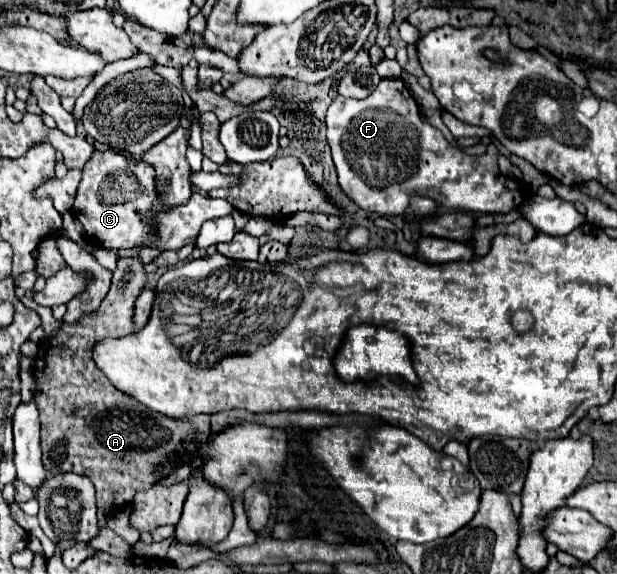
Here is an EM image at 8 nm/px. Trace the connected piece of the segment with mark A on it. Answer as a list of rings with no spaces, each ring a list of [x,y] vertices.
[[[120,258],[114,270],[110,292],[102,300],[100,308],[96,312],[82,316],[76,324],[62,324],[56,336],[50,338],[50,344],[48,344],[48,338],[40,344],[38,356],[34,358],[34,376],[36,376],[34,402],[38,406],[40,424],[42,424],[40,434],[42,434],[44,468],[52,474],[74,472],[74,474],[88,476],[96,488],[96,506],[100,514],[108,514],[110,510],[128,504],[136,490],[152,488],[160,478],[166,478],[172,470],[176,470],[182,462],[190,458],[190,452],[186,452],[186,442],[196,436],[202,442],[212,432],[210,416],[200,414],[194,418],[178,420],[178,418],[152,412],[142,404],[134,404],[134,400],[128,398],[118,388],[114,388],[114,384],[104,376],[104,372],[100,372],[98,366],[92,362],[92,348],[98,340],[122,338],[136,332],[134,320],[132,320],[134,302],[138,294],[144,290],[146,282],[148,278],[140,258]]]

